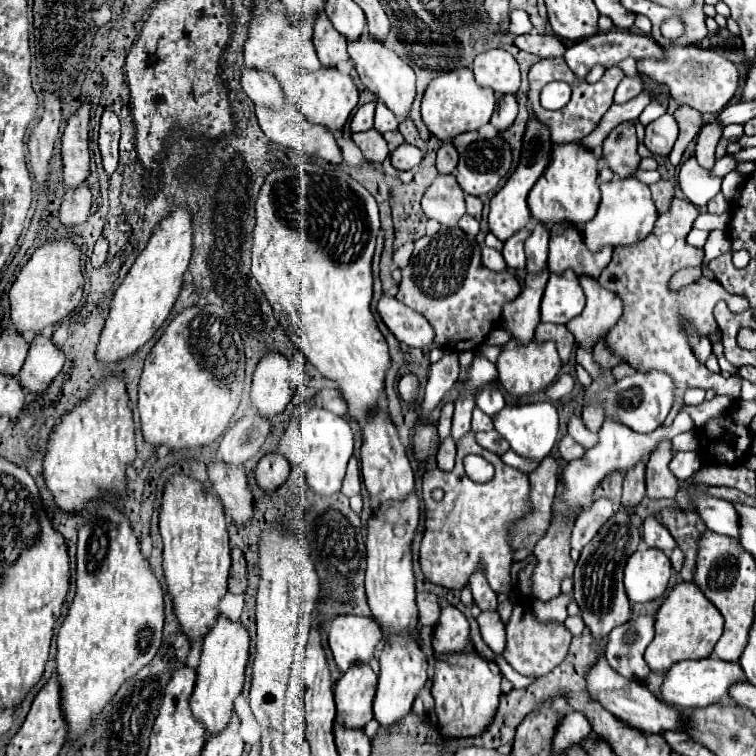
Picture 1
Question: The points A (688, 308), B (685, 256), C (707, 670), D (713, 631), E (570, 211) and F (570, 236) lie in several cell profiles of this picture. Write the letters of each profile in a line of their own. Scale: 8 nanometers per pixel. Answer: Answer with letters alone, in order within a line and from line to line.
A B
C
D
E
F

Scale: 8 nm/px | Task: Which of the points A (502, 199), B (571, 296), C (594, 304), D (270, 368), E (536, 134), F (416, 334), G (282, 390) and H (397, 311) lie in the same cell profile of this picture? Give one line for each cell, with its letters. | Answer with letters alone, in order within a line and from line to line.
A E
B
C
D G
F H

